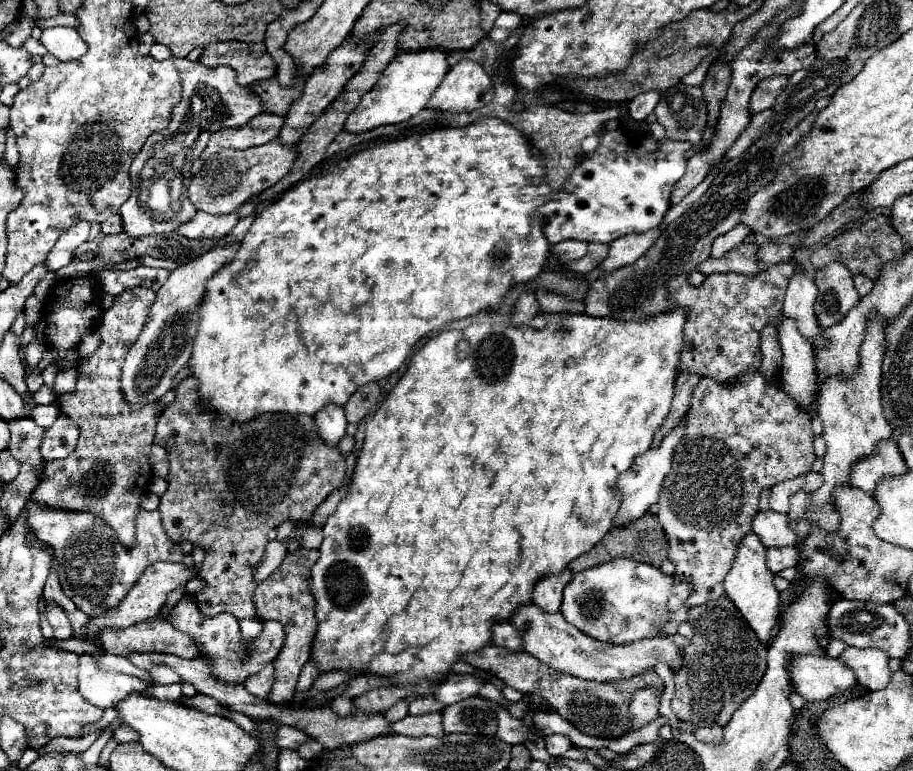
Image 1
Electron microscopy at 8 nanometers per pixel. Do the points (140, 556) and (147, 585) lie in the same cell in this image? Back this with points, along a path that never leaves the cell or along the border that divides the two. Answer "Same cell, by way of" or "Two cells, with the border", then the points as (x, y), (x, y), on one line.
Two cells, with the border (90, 618), (108, 615), (110, 610), (116, 609), (148, 566), (159, 561), (181, 562)

